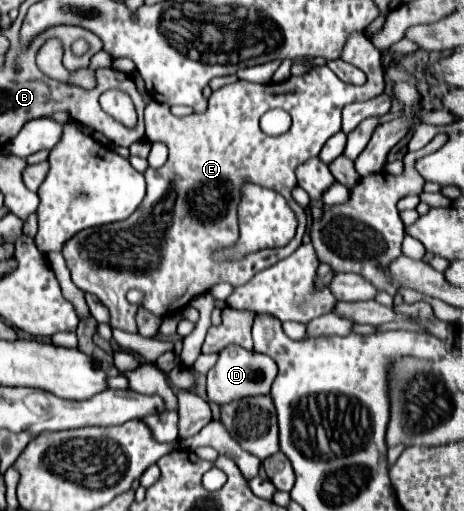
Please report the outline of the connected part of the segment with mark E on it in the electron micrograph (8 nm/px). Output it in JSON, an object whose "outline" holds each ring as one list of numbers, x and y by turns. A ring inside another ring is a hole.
{"outline":[[356,32,348,38,348,44,344,46,344,52,342,52,342,60,352,60,352,64,368,76,368,82,362,86,346,84,346,82,340,82,338,76,330,68,314,68,306,76,292,76,280,84,276,84,276,82,252,84,252,82,238,80,236,84,222,86,212,92,208,99,208,112,204,112,204,114,190,114,190,116,178,118,170,112,168,104,160,104,154,100,150,104,146,104,146,110,144,110,145,138,150,143,166,144,168,160,158,170,146,170,148,190,146,190,144,202,124,222,112,222,112,224,82,230,62,246,62,256,66,260,66,266,70,268,72,282,80,290,92,292,94,296,98,296,110,308,110,324,114,328,120,328,124,332,136,332,134,316,136,316,138,306,130,304,126,300,126,292,132,288,136,288,144,294,144,298,142,298,144,308,148,308,150,312,156,312,160,316,166,316,168,312,184,308,184,304,188,306,196,294,210,290,214,284,220,284,220,282,228,282,232,286,246,284,256,272,290,256,302,244,308,216,306,216,306,210,302,206,298,206,290,194,292,188,296,186,296,174,294,174,296,166,300,166,304,160,310,160,312,156,318,156,322,146,326,144,326,140,330,136,334,136,336,132,340,132,342,108,346,104,366,102,384,92,384,72,380,66,380,52,374,48,374,44,370,40,364,38,364,34],[272,108,282,108,292,116,290,130,280,136,268,136,258,126,260,116],[244,182,258,182,260,186,276,190,286,198,286,202,292,206,296,220,298,220,296,236,292,238,292,244,284,246,284,248,264,248,264,250,256,250,240,260,216,262,214,252,218,252,226,246,234,246,238,242,240,232,238,232,236,208,240,202,240,188]]}

